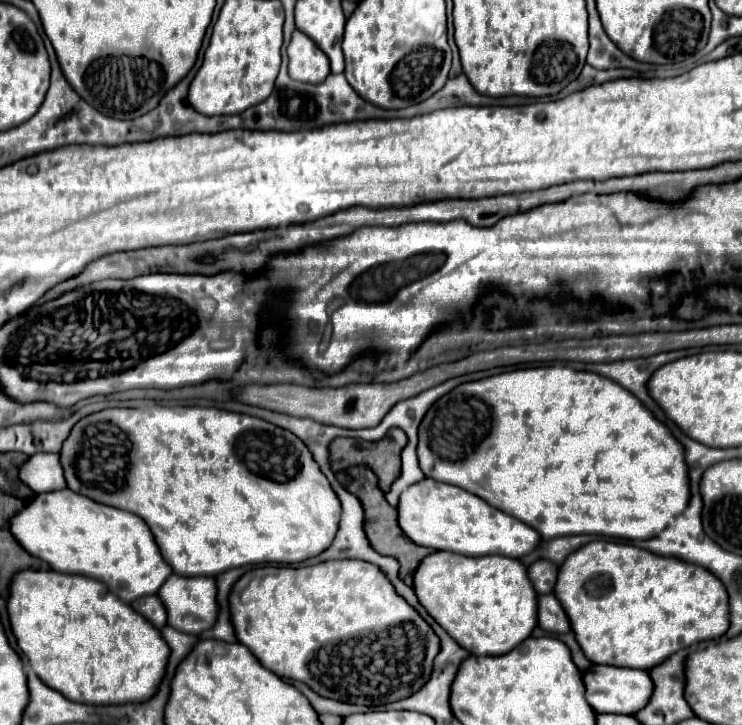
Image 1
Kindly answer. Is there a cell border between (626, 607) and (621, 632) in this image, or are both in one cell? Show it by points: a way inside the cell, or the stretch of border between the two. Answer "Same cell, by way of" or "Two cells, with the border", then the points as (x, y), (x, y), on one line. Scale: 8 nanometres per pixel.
Same cell, by way of (624, 620)

